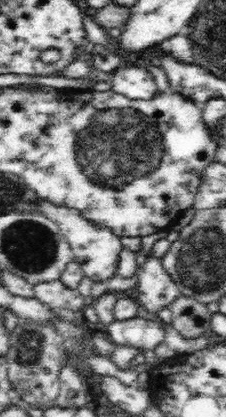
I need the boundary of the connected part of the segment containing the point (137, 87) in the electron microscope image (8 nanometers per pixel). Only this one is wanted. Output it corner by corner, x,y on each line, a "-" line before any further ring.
121,65
108,81
116,93
130,99
150,99
156,93
156,83
152,74
143,67

